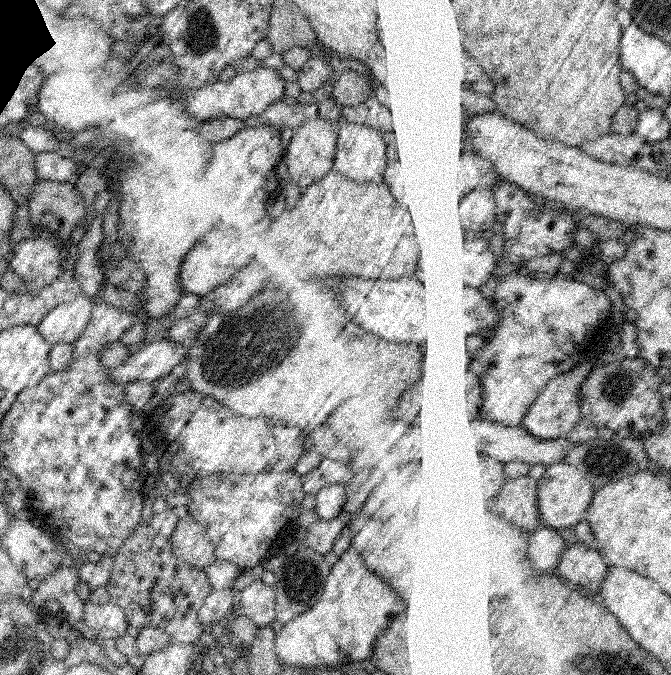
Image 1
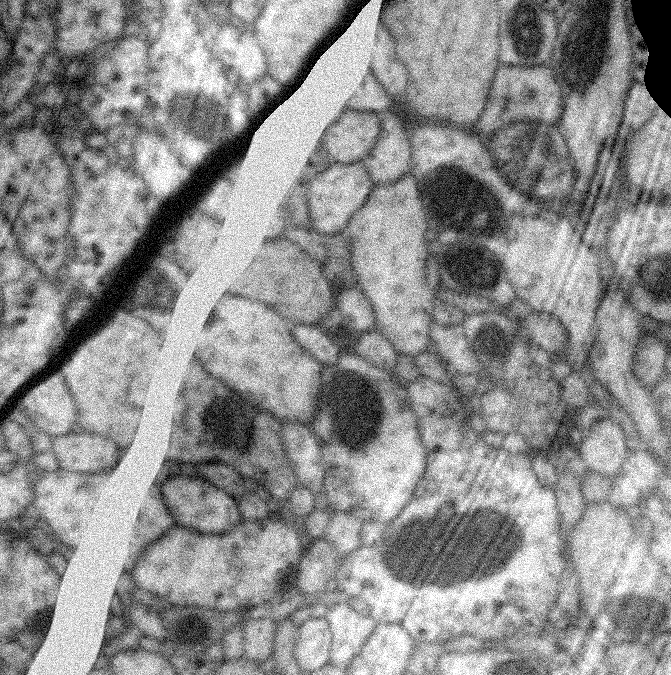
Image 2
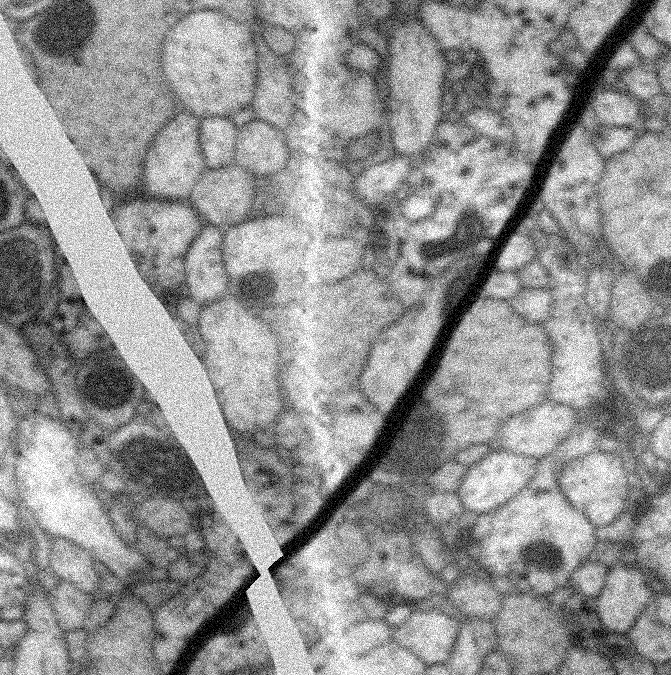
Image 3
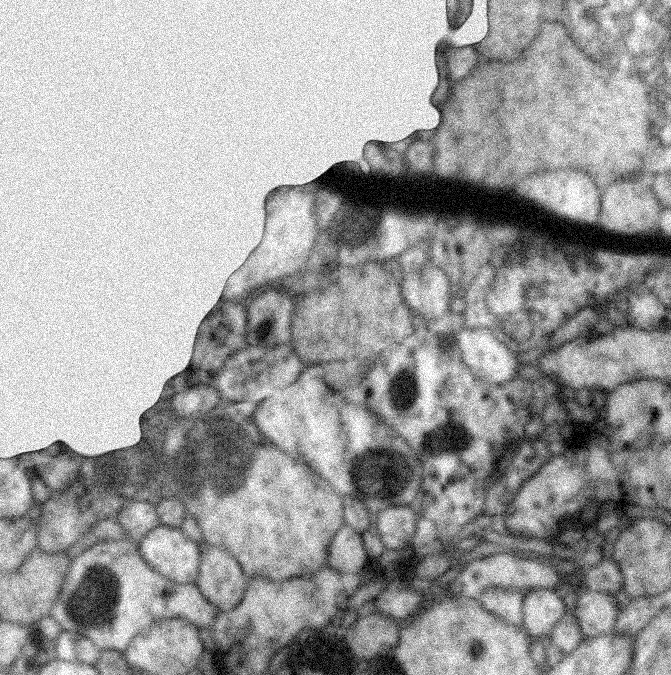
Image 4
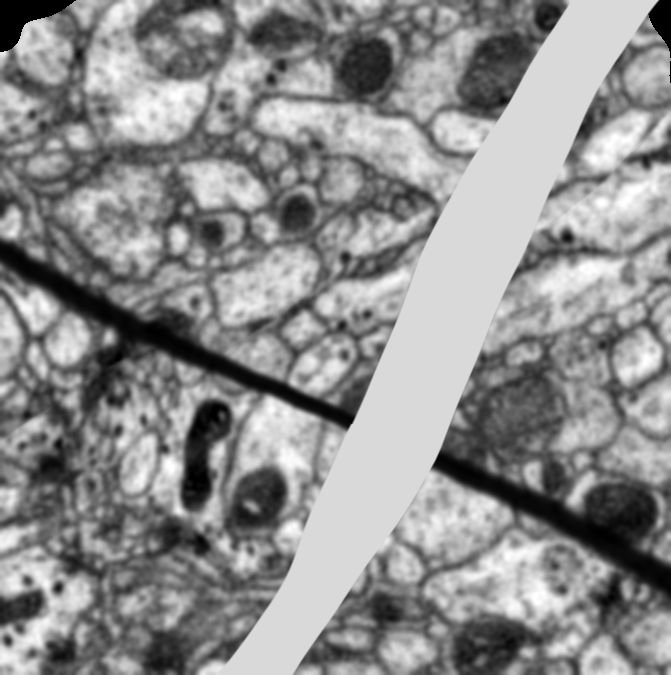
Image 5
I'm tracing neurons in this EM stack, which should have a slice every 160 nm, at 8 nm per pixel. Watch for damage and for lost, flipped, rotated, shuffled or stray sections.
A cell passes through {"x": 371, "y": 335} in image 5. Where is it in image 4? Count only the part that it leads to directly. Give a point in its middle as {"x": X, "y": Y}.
{"x": 196, "y": 400}

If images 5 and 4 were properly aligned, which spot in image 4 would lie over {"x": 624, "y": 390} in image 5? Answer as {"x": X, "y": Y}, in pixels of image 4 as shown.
{"x": 29, "y": 510}

